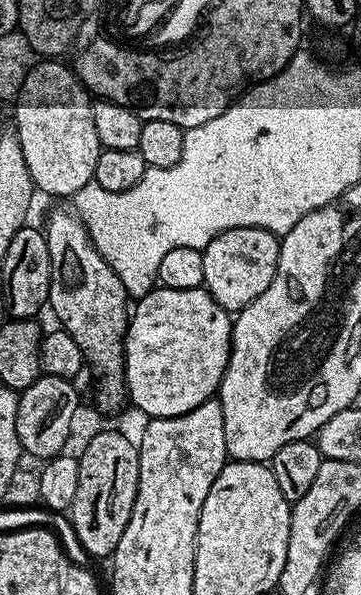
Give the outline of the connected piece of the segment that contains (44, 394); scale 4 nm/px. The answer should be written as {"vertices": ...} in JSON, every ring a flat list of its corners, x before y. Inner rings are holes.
{"vertices":[[40,373,39,379,19,394,17,404,17,440,22,453,32,453,41,459,56,458,68,449,71,425,79,410,76,383,69,378]]}

